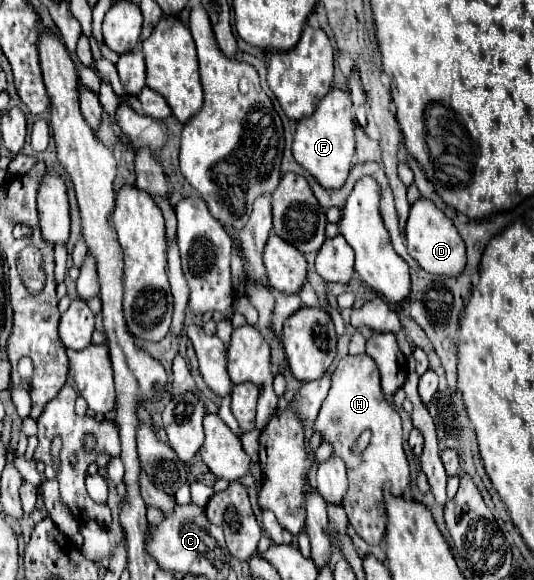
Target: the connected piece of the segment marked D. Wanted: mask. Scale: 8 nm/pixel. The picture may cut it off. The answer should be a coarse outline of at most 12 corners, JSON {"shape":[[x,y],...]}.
{"shape":[[429,199],[405,225],[409,255],[429,273],[459,275],[465,243]]}

